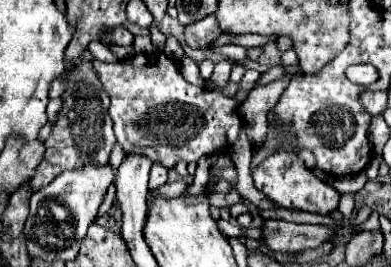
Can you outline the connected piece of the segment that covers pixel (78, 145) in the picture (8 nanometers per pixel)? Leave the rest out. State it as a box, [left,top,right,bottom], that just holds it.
[30,52,116,190]

